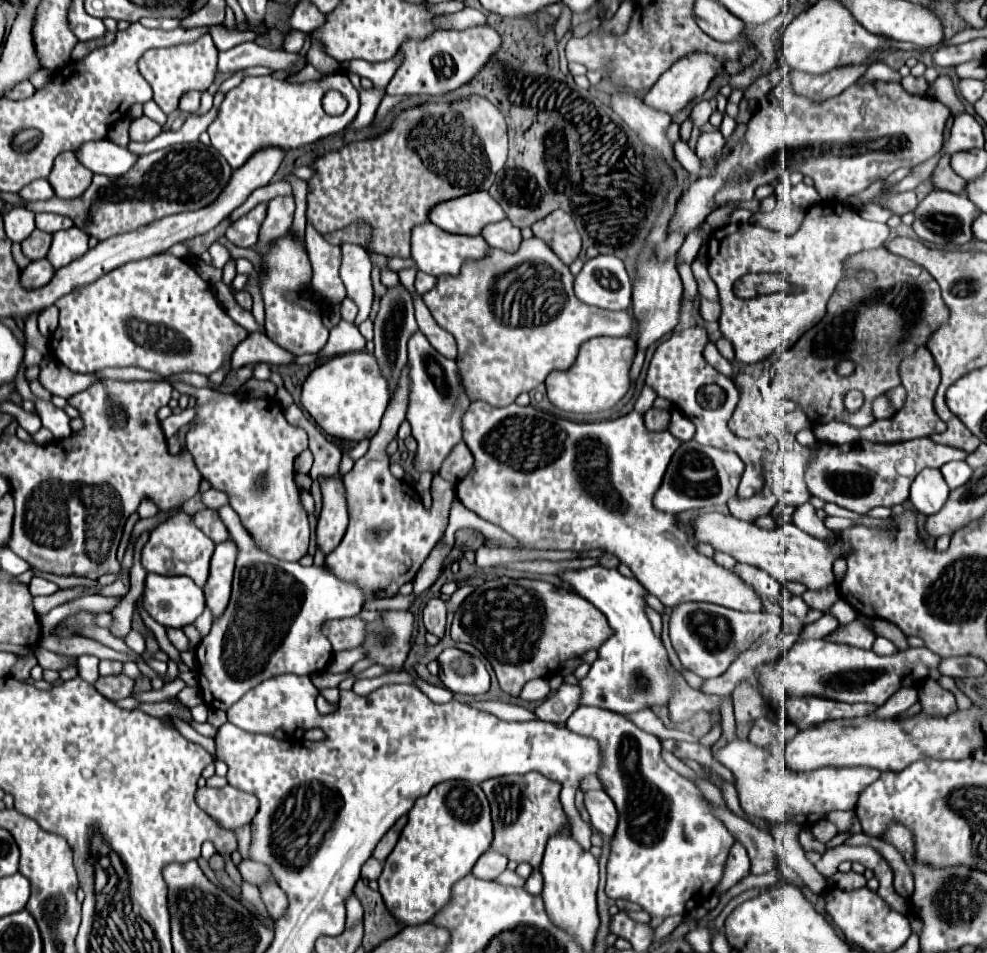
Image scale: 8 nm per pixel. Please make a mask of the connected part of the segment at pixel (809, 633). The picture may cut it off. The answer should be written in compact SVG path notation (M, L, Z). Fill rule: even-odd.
M825 613L821 619L805 625L803 631L801 631L801 635L799 635L799 639L801 639L801 641L803 641L803 639L823 639L823 637L827 637L829 633L833 633L837 627L839 627L837 619L835 619L833 615L827 615L827 613Z

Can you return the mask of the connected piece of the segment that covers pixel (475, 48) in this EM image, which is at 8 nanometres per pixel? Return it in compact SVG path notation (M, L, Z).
M475 27L467 31L433 31L425 39L407 39L399 53L403 61L387 85L387 95L431 95L441 97L453 93L473 81L481 69L501 49L501 37L493 27Z

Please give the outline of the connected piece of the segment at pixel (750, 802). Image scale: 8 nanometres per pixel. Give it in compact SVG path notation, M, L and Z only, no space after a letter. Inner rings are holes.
M731 741L721 747L719 753L715 753L713 757L729 767L737 777L739 801L745 813L763 817L767 821L791 819L803 827L815 825L829 811L853 809L859 791L863 791L863 787L871 785L881 775L877 769L871 767L823 767L807 775L795 775L793 771L787 771L781 761L771 757L763 749L753 747L749 741Z

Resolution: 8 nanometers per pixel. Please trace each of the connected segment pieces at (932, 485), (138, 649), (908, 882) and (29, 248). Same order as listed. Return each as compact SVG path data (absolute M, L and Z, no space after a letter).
M923 469L915 477L909 495L909 501L913 503L915 511L923 515L933 515L945 505L947 499L949 499L949 487L939 469Z
M131 629L129 631L129 635L125 637L125 643L127 643L127 647L129 649L133 649L135 653L143 653L145 651L145 639L139 635L139 631L135 631L135 629Z
M855 833L855 835L849 835L849 839L845 841L847 845L871 845L875 847L891 865L893 873L895 873L895 891L903 897L909 897L911 891L913 891L913 879L911 879L911 873L907 871L907 865L903 863L903 857L899 857L899 853L891 847L887 847L887 843L883 843L881 839L877 837L865 837L863 833Z
M35 229L23 243L23 253L31 259L31 261L37 261L37 259L43 259L47 257L47 251L51 247L51 241L53 241L53 235L51 233L45 233L41 229Z

